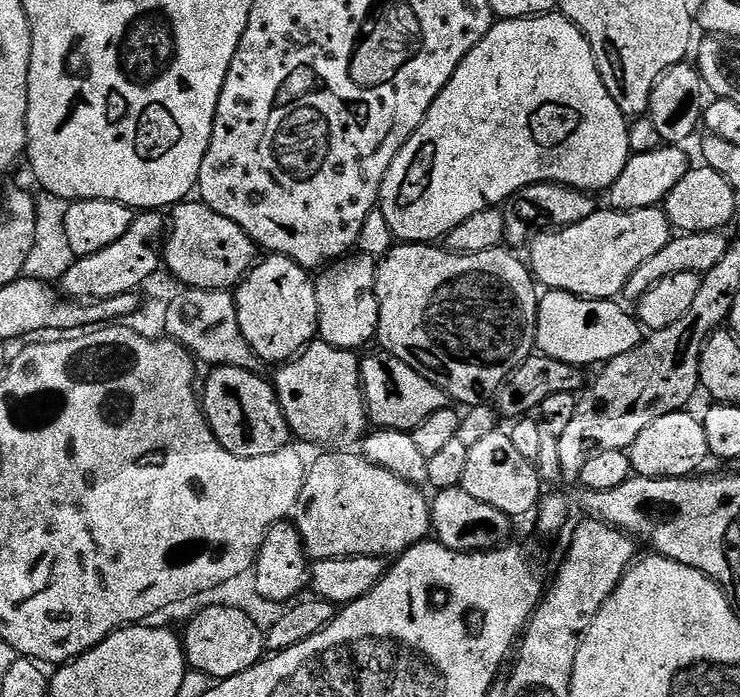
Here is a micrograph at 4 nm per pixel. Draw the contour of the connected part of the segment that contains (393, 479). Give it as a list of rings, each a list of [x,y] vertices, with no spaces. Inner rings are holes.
[[[328,450],[325,456],[320,456],[316,461],[311,461],[308,473],[302,486],[302,494],[296,503],[294,513],[294,523],[296,529],[300,531],[300,537],[304,543],[304,550],[308,553],[313,561],[333,560],[339,556],[382,556],[385,558],[399,557],[406,549],[412,548],[416,544],[422,544],[429,539],[432,532],[432,505],[429,497],[423,496],[421,489],[417,485],[411,484],[398,477],[397,474],[391,473],[390,470],[376,465],[356,450]]]

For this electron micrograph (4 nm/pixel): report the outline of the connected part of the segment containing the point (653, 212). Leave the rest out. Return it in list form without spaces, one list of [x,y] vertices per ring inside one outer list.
[[[663,207],[633,212],[598,210],[565,228],[545,230],[531,241],[530,271],[545,289],[568,291],[587,300],[616,300],[634,270],[671,242],[674,229]]]

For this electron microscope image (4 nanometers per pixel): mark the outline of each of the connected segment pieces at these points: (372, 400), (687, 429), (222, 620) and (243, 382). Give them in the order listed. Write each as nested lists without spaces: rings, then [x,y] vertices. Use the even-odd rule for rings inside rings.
[[[376,350],[373,356],[364,356],[360,362],[360,384],[364,387],[364,405],[368,407],[369,421],[377,429],[411,433],[430,414],[449,407],[448,395],[418,374],[406,362],[390,353]]]
[[[691,411],[667,412],[646,426],[628,449],[633,473],[652,479],[684,479],[695,475],[709,461],[709,446],[703,421]]]
[[[212,604],[204,608],[188,624],[188,633],[183,633],[184,655],[189,669],[205,672],[213,681],[229,680],[266,656],[266,632],[256,625],[252,616],[247,616],[240,608],[228,604]]]
[[[213,367],[208,381],[202,384],[202,407],[204,416],[213,434],[230,454],[245,458],[258,458],[274,454],[289,447],[290,429],[288,420],[276,397],[276,389],[263,380],[263,375],[247,372],[241,368]]]

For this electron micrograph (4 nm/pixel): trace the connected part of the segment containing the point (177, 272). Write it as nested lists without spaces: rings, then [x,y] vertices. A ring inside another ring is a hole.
[[[181,202],[171,209],[170,227],[166,232],[166,239],[162,244],[162,260],[172,271],[172,276],[176,280],[181,280],[185,289],[196,289],[198,291],[222,291],[227,292],[235,289],[240,281],[252,271],[257,263],[258,245],[256,241],[242,230],[230,218],[222,218],[222,214],[215,212],[212,207],[203,202]]]

